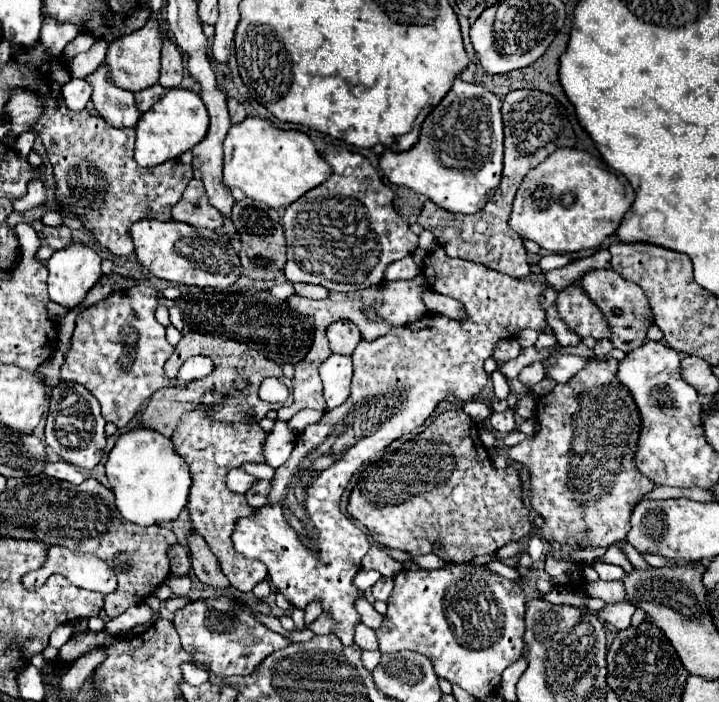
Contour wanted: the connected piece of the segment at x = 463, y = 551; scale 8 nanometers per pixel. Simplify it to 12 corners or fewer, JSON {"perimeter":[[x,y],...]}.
{"perimeter":[[460,407],[360,473],[382,547],[468,563],[526,539],[518,471]]}

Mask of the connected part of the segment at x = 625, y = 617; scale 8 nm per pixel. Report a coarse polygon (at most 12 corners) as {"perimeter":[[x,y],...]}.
{"perimeter":[[626,601],[608,603],[598,617],[628,629],[634,607]]}

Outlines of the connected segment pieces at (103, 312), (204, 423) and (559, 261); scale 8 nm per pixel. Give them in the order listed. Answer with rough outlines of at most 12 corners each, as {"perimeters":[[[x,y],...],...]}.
{"perimeters":[[[138,283],[78,313],[62,379],[128,425],[174,353]],[[184,413],[172,435],[192,473],[186,505],[230,585],[266,581],[230,541],[256,509],[226,487],[232,467],[264,463],[260,425]],[[594,251],[546,255],[538,261],[542,271],[558,269],[574,259],[590,257]]]}

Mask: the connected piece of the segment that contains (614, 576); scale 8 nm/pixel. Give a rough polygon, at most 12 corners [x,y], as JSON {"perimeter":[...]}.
{"perimeter":[[600,561],[592,567],[602,581],[620,581],[624,577],[622,567]]}

